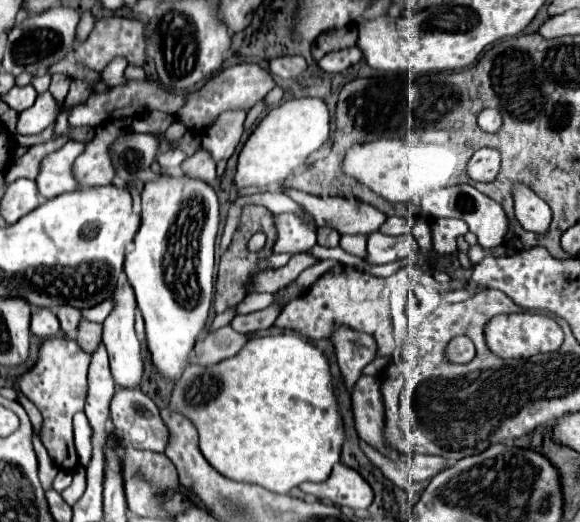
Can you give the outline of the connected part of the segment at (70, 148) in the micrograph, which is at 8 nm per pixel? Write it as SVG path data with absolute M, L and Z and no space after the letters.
M67 142L61 150L49 154L41 162L41 172L37 176L39 194L45 200L51 200L63 192L73 192L79 188L79 182L73 176L73 164L79 154L83 154L85 142Z

